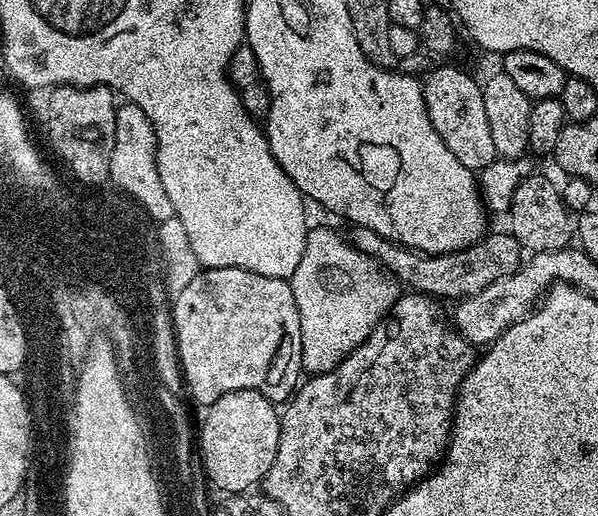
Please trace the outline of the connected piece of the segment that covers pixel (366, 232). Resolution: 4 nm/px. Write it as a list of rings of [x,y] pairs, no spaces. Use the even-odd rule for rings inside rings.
[[[353,227],[351,231],[351,244],[358,250],[362,250],[362,254],[374,258],[383,268],[387,268],[405,289],[414,292],[427,292],[428,295],[437,298],[449,296],[452,302],[459,302],[466,296],[478,294],[478,290],[486,290],[486,286],[491,286],[494,282],[498,282],[498,278],[506,278],[510,274],[514,274],[526,259],[524,249],[520,247],[518,241],[512,236],[511,231],[508,230],[496,232],[493,236],[492,233],[485,235],[484,239],[474,242],[460,252],[443,252],[437,256],[428,256],[424,252],[416,252],[412,248],[404,248],[401,244],[395,244],[392,240],[382,238],[377,232],[369,228]]]

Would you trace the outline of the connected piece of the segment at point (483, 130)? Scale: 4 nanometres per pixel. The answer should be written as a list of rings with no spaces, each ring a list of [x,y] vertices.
[[[436,68],[423,81],[424,101],[430,122],[438,130],[438,138],[446,142],[450,154],[462,162],[473,174],[479,174],[498,159],[490,135],[490,122],[486,118],[486,105],[482,103],[482,87],[472,76],[460,68]]]

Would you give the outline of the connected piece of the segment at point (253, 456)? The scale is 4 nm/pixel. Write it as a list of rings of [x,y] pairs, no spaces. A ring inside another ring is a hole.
[[[234,390],[230,394],[222,394],[222,398],[218,398],[218,402],[207,405],[206,411],[208,412],[204,416],[204,421],[201,422],[200,428],[198,424],[198,457],[200,463],[203,465],[203,471],[207,480],[207,483],[213,488],[221,488],[222,491],[228,492],[224,494],[244,494],[247,488],[252,488],[263,481],[264,475],[270,470],[270,466],[274,462],[276,457],[276,451],[278,450],[278,438],[280,437],[280,412],[277,405],[267,398],[258,390]]]

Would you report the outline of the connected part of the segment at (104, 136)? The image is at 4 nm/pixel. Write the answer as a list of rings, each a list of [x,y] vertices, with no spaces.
[[[61,86],[47,93],[48,144],[56,156],[84,184],[100,184],[110,177],[110,154],[114,154],[114,122],[117,93],[110,88]]]

